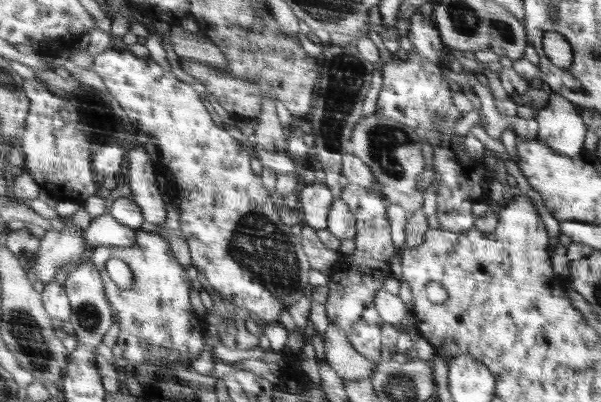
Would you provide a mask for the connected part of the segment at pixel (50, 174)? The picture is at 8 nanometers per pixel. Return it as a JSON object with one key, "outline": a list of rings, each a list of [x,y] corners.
{"outline":[[[38,79],[24,82],[27,82],[23,84],[23,92],[30,102],[30,113],[17,137],[17,144],[25,154],[24,171],[35,179],[41,190],[58,201],[73,200],[75,204],[83,205],[95,195],[99,184],[94,180],[90,142],[81,130],[79,110],[51,93]]]}

